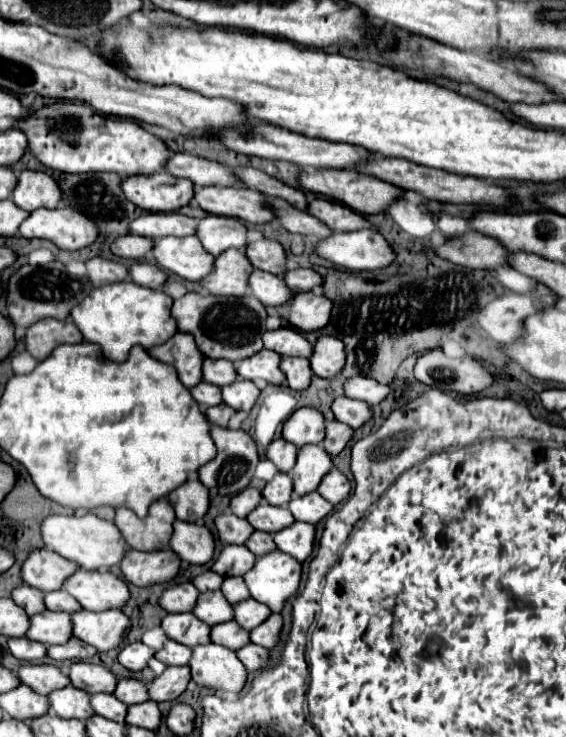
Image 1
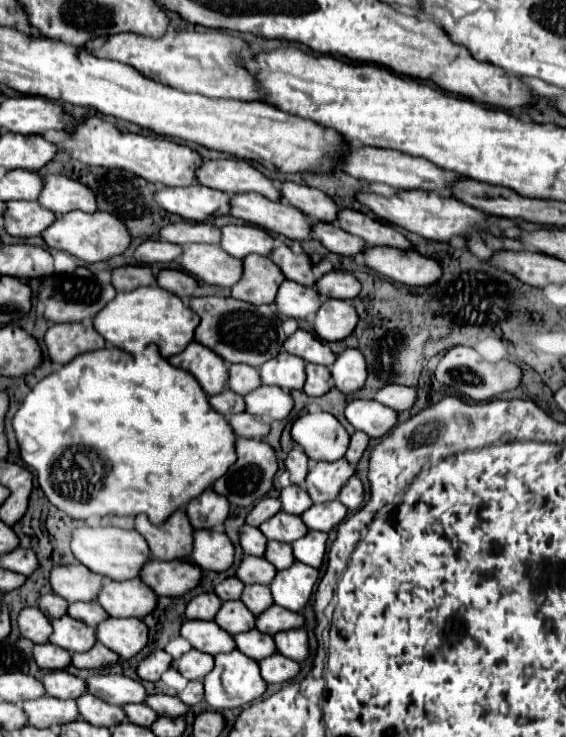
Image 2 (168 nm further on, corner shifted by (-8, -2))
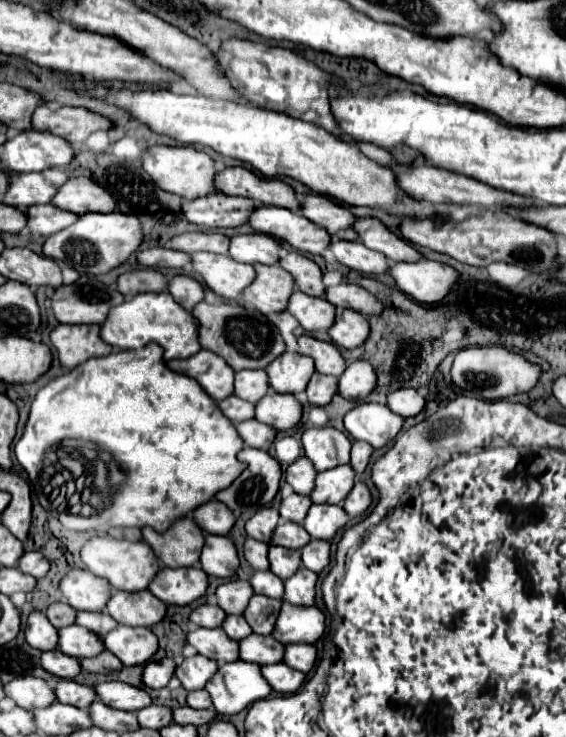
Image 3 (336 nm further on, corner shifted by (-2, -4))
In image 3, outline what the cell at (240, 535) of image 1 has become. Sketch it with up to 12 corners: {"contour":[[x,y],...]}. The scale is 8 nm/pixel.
{"contour":[[248,537],[244,557],[256,571],[270,569],[268,545]]}

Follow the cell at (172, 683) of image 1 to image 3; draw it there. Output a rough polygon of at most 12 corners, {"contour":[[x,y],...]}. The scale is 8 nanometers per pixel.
{"contour":[[208,691],[188,693],[192,709],[212,707]]}

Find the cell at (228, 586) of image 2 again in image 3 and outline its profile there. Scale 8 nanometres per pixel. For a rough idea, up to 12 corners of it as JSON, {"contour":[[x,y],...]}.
{"contour":[[228,581],[216,591],[228,615],[242,615],[254,589],[248,581]]}

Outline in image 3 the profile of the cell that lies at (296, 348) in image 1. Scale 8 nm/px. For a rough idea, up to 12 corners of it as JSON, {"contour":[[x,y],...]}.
{"contour":[[310,335],[298,353],[312,357],[318,373],[340,377],[346,361],[334,343]]}

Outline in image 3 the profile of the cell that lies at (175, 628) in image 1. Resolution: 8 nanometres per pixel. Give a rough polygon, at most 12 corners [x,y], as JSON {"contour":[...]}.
{"contour":[[194,627],[188,643],[218,663],[240,659],[238,643],[218,629]]}

